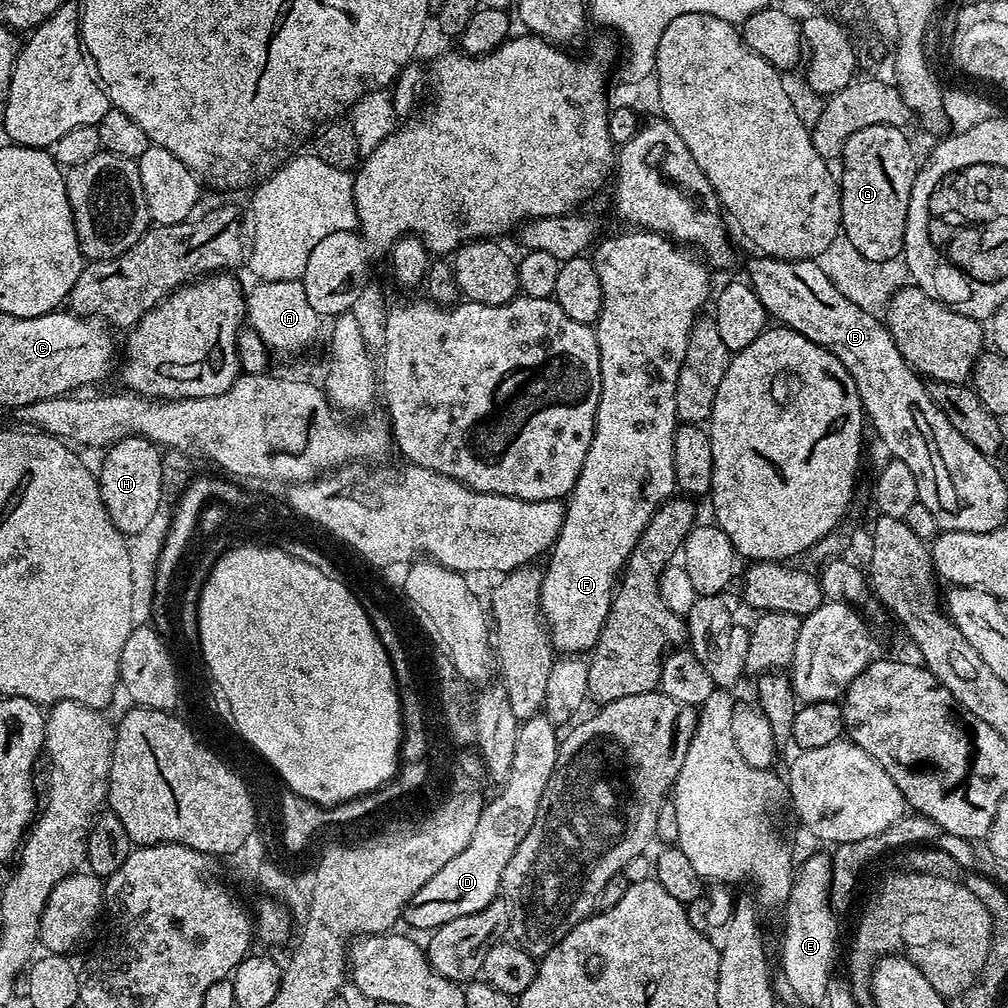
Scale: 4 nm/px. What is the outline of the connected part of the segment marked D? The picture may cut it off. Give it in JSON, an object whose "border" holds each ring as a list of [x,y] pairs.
{"border":[[[537,714],[519,725],[513,766],[508,780],[499,789],[500,796],[481,807],[480,821],[474,830],[474,838],[470,838],[470,846],[466,846],[458,858],[450,858],[450,862],[446,862],[446,866],[442,866],[418,894],[414,894],[403,914],[410,927],[435,930],[446,922],[454,922],[454,918],[478,914],[478,910],[490,906],[490,902],[501,895],[500,879],[506,870],[506,862],[514,858],[518,846],[526,834],[530,834],[530,826],[534,826],[546,782],[550,782],[554,770],[557,747],[558,728],[547,716]]]}

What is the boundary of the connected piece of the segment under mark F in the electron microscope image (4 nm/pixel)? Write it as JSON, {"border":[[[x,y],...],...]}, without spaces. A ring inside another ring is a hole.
{"border":[[[624,230],[621,236],[612,236],[609,240],[601,239],[599,243],[595,245],[594,253],[594,263],[596,269],[598,270],[598,278],[602,282],[602,294],[604,295],[604,301],[602,302],[602,314],[595,322],[596,337],[598,338],[598,346],[600,347],[600,365],[602,366],[602,390],[600,391],[600,401],[598,402],[598,414],[596,415],[596,425],[594,426],[594,438],[590,442],[590,450],[586,456],[586,462],[583,463],[582,470],[580,471],[580,476],[576,480],[576,484],[573,486],[570,493],[570,499],[567,501],[566,509],[564,512],[564,522],[562,524],[562,530],[560,531],[560,536],[556,539],[556,543],[552,545],[550,549],[550,555],[547,557],[548,569],[545,567],[542,572],[542,586],[540,587],[540,612],[544,615],[544,622],[548,629],[548,636],[552,640],[552,647],[557,653],[560,654],[584,654],[592,649],[593,646],[598,642],[598,634],[602,630],[602,626],[606,622],[606,614],[610,610],[612,605],[612,597],[614,595],[614,589],[618,584],[617,574],[623,573],[625,564],[628,563],[630,554],[634,550],[634,546],[638,542],[638,538],[642,534],[642,530],[646,530],[646,526],[650,522],[650,518],[656,513],[656,509],[660,505],[665,504],[668,499],[677,491],[676,487],[676,475],[674,474],[674,434],[676,433],[678,427],[678,421],[676,419],[676,387],[678,386],[678,378],[680,377],[680,367],[682,362],[686,358],[686,346],[690,342],[690,330],[695,326],[698,319],[698,313],[700,307],[704,303],[709,303],[710,292],[708,296],[708,272],[709,269],[706,267],[705,261],[701,259],[695,251],[689,250],[687,247],[681,246],[677,241],[667,237],[663,232],[650,232],[647,230]]]}

